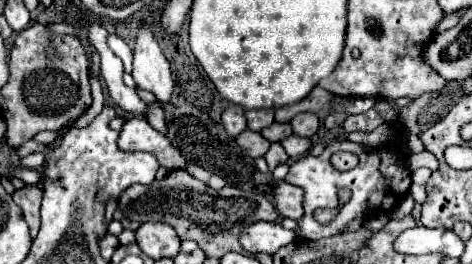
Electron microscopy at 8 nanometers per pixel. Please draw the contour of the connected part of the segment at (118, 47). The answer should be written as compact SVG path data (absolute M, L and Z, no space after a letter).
M109 34L109 40L107 40L109 48L123 60L123 66L125 66L125 72L131 72L131 62L133 62L133 50L119 38L119 36L113 36Z

